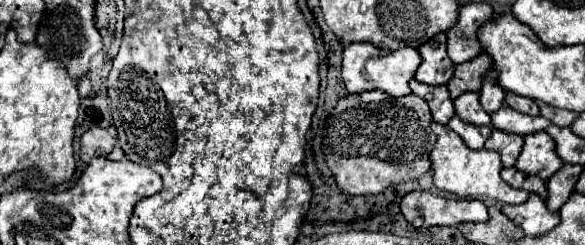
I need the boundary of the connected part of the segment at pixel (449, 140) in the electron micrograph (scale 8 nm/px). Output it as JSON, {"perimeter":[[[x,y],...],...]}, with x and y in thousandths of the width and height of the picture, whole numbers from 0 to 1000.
{"perimeter":[[[738,494],[735,518],[749,551],[749,576],[735,624],[738,698],[742,698],[742,755],[749,771],[776,788],[783,804],[803,804],[803,812],[834,804],[834,812],[868,829],[868,837],[885,837],[885,829],[896,829],[903,812],[906,788],[879,771],[868,747],[862,747],[862,731],[855,722],[858,665],[855,665],[855,633],[848,633],[848,616],[797,600],[790,559],[783,543],[776,543],[766,510],[752,510],[752,502]]]}

